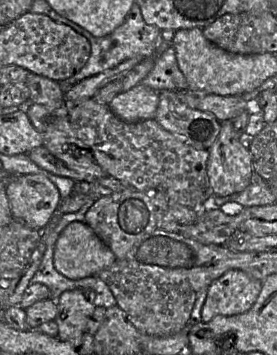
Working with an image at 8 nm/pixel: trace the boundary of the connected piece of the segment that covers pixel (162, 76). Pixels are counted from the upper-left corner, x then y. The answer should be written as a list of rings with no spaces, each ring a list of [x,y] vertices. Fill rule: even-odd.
[[[173,47],[156,56],[152,70],[141,83],[157,92],[188,89],[187,80],[179,69]]]

